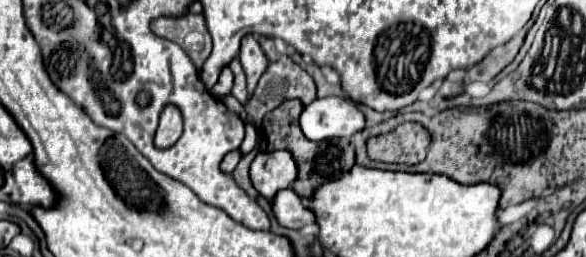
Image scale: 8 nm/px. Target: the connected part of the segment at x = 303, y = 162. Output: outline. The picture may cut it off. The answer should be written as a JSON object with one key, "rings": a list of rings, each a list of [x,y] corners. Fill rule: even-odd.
{"rings":[[[287,100],[283,102],[279,108],[271,110],[265,118],[263,118],[263,124],[261,124],[261,150],[289,150],[291,156],[295,158],[297,162],[297,168],[299,168],[299,174],[297,174],[297,180],[293,182],[293,190],[301,196],[301,200],[309,200],[313,196],[313,190],[325,182],[331,182],[331,180],[337,180],[341,178],[345,172],[349,172],[355,164],[355,150],[353,146],[345,140],[345,138],[333,138],[333,140],[323,140],[323,142],[311,142],[303,136],[299,124],[297,124],[297,116],[301,114],[303,110],[303,104],[299,100]]]}

